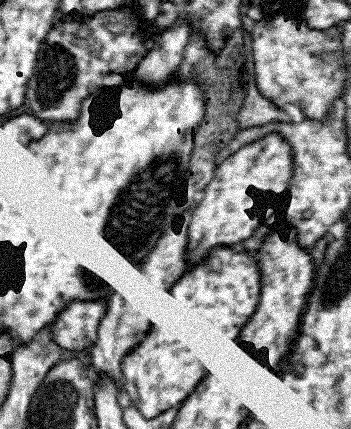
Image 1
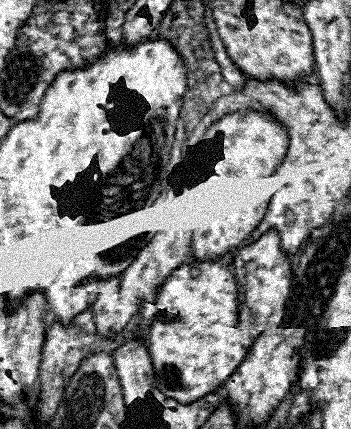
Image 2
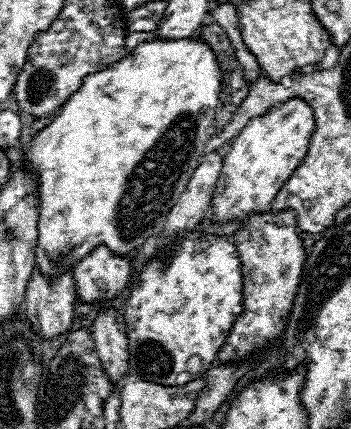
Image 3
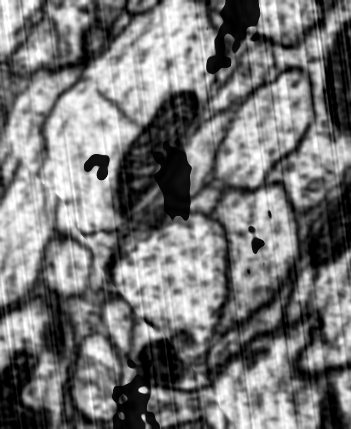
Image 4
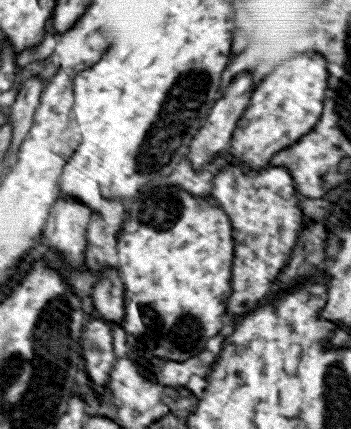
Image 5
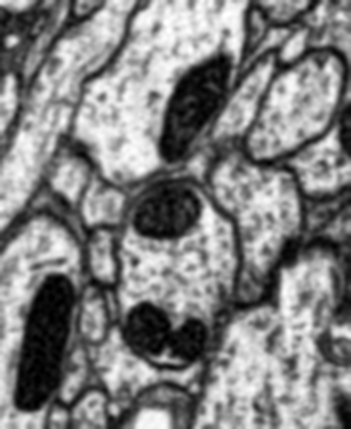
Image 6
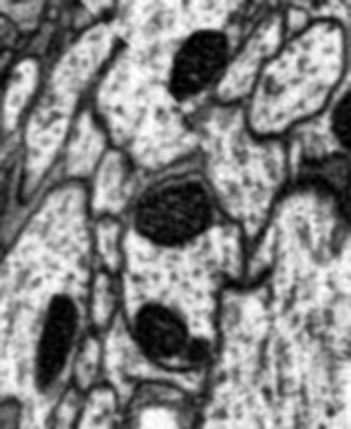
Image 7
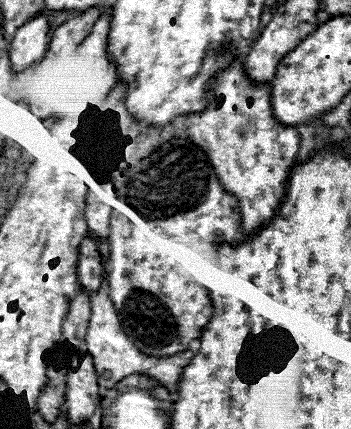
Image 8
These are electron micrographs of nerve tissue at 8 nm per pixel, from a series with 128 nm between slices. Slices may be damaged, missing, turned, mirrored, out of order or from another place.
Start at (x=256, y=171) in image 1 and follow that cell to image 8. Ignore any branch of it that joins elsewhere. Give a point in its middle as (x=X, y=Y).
(x=325, y=67)

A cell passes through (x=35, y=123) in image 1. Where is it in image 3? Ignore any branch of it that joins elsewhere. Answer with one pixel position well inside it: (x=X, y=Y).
(x=4, y=129)

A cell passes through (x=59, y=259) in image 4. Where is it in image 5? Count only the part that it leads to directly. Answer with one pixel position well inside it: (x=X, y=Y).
(x=66, y=229)

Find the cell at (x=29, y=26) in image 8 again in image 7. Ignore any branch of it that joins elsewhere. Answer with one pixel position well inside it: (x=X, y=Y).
(x=24, y=85)

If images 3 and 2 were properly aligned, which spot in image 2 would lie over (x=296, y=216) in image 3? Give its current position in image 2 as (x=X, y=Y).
(x=284, y=219)

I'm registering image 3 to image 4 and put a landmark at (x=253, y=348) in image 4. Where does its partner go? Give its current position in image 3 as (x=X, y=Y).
(x=264, y=358)

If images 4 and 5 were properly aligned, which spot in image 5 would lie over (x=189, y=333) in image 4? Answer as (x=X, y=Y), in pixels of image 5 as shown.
(x=194, y=329)

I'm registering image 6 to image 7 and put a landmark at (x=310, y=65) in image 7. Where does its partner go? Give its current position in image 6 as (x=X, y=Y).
(x=318, y=78)

